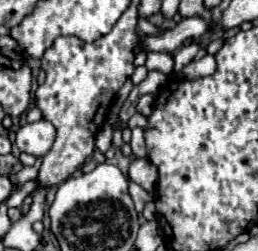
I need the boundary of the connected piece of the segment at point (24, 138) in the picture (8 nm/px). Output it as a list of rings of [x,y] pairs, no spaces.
[[[40,120],[34,124],[24,124],[16,134],[16,146],[20,152],[32,156],[44,156],[56,138],[56,130],[50,122]]]

